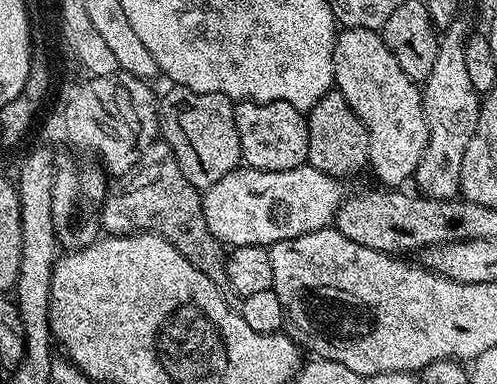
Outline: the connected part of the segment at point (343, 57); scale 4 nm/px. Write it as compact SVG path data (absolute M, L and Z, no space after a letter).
M341 28L334 43L334 79L335 88L344 96L346 103L362 119L368 132L368 164L370 173L377 177L384 187L400 187L404 180L411 178L422 159L422 151L426 151L428 128L422 111L422 89L417 82L411 81L398 67L398 59L386 47L383 36L374 29Z

